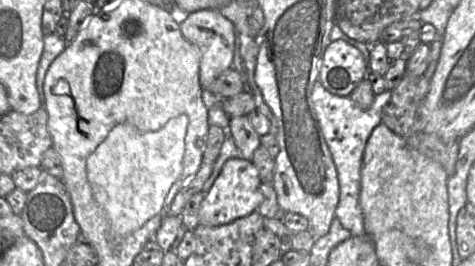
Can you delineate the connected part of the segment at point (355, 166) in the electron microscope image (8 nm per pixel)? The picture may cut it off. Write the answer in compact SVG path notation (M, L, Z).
M319 80L313 87L312 101L314 108L338 174L340 195L335 216L353 236L368 235L360 205L363 157L372 131L382 123L382 112L391 96L392 90L386 90L379 95L375 95L375 100L370 108L360 109L349 96L338 96L330 93Z

